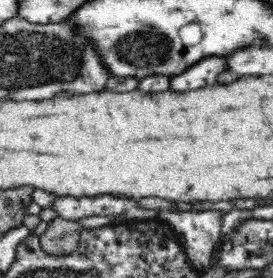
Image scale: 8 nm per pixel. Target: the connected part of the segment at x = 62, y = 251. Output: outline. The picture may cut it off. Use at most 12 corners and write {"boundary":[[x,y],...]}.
{"boundary":[[56,216],[40,234],[50,256],[78,250],[84,226]]}

